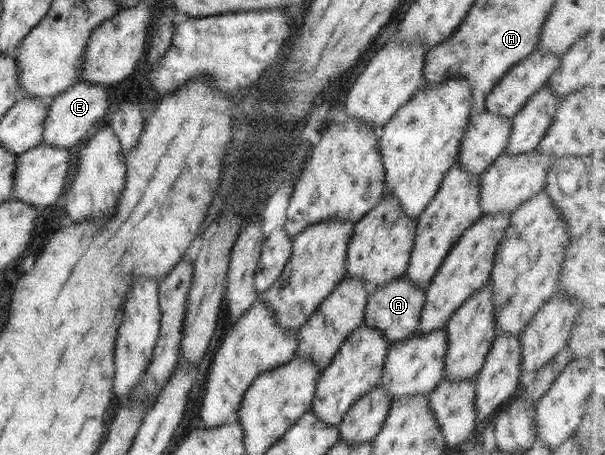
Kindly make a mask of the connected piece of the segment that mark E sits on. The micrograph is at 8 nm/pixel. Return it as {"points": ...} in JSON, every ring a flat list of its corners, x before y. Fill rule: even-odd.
{"points":[[76,82,65,92,60,92,58,96,48,101,43,143,69,151,73,146,81,145,109,117,109,106,112,103,109,101,107,87,89,82]]}

